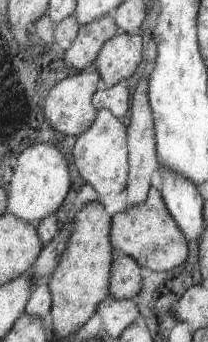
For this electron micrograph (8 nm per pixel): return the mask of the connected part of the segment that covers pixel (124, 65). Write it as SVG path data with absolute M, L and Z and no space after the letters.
M119 33L101 47L93 63L93 69L101 75L105 87L111 89L117 85L117 81L125 81L127 77L131 77L139 61L141 61L141 39L129 33Z

